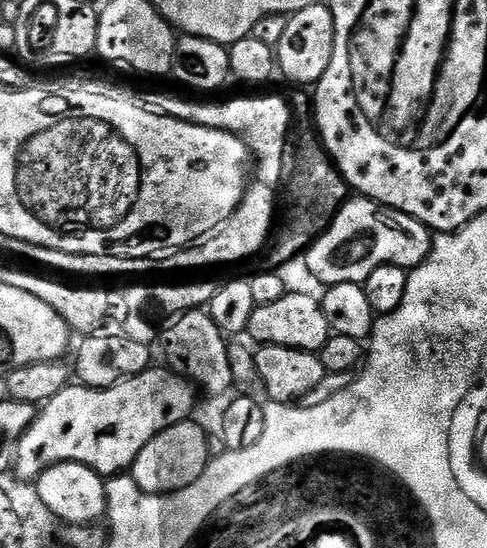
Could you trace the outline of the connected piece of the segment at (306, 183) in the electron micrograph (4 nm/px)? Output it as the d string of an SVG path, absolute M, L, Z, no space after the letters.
M292 90L296 92L287 93L286 99L292 105L292 130L290 133L290 147L288 149L287 159L290 161L290 167L286 172L286 181L288 185L282 190L282 212L284 208L284 217L282 215L278 220L278 231L275 233L274 242L276 245L267 249L263 267L268 270L283 269L283 264L288 264L296 255L307 253L308 247L323 234L330 226L330 222L336 216L336 211L343 206L344 201L349 199L350 189L344 177L341 176L332 159L328 157L328 152L324 145L320 143L319 135L314 127L314 108L310 103L310 96L304 90Z

